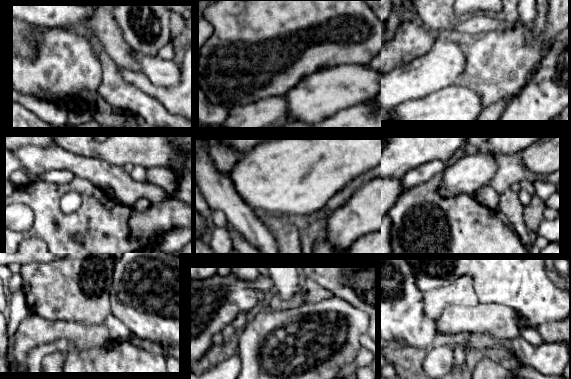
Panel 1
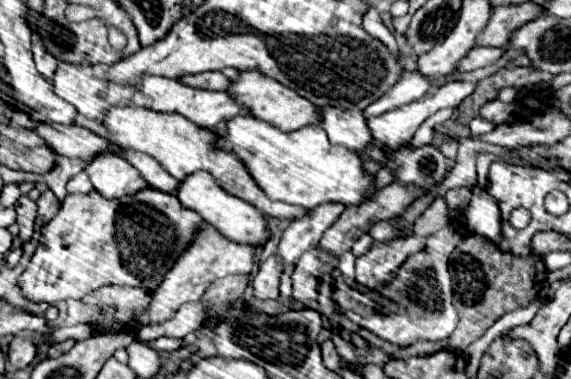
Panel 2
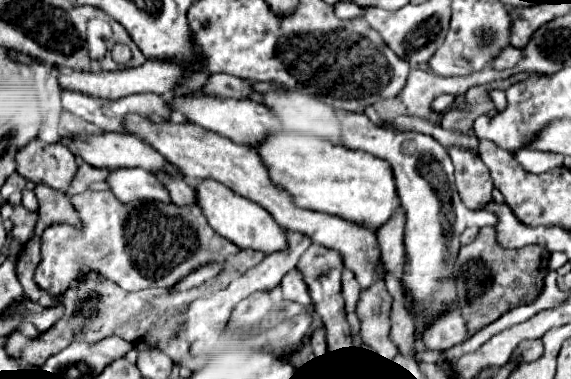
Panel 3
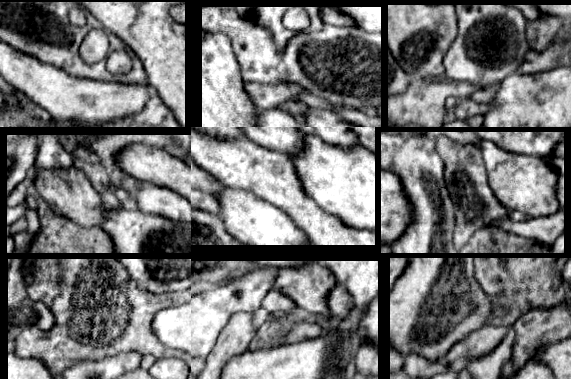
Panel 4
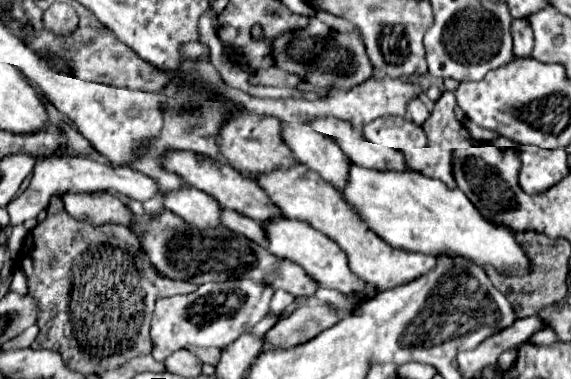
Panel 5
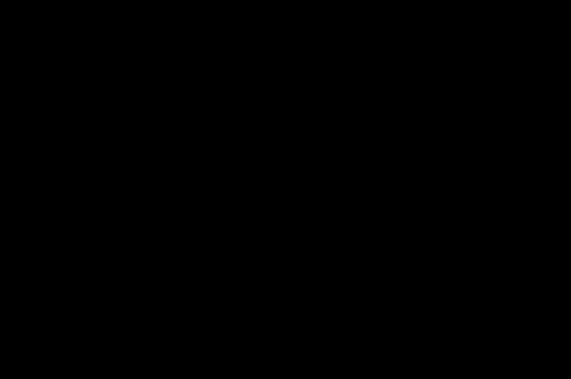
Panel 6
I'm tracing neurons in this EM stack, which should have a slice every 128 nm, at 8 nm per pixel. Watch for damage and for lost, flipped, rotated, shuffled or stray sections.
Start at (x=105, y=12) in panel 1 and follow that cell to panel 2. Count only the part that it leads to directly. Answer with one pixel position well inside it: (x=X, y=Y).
(x=497, y=31)

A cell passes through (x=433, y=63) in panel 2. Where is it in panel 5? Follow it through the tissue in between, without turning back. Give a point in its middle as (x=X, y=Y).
(x=470, y=36)

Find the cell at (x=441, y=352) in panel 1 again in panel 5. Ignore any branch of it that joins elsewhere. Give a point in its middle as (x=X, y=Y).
(x=183, y=364)

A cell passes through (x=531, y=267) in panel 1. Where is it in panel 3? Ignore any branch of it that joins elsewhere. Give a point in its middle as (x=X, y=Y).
(x=139, y=245)

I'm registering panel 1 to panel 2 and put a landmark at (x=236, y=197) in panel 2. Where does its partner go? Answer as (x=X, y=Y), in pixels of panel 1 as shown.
(x=339, y=210)

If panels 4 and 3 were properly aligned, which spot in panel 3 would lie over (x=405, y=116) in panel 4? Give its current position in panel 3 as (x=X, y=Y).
(x=398, y=112)

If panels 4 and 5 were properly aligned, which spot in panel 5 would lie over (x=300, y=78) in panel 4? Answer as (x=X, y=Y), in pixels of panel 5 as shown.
(x=276, y=69)

